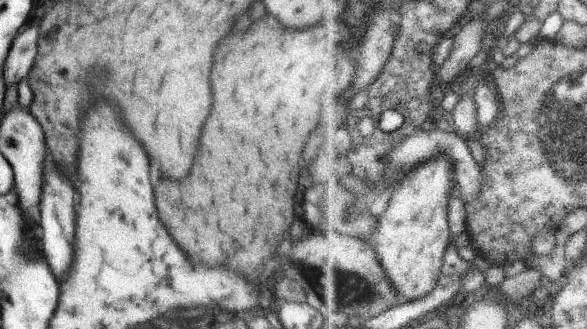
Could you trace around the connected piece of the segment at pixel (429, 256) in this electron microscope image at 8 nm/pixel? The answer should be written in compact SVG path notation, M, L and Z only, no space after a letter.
M437 158L427 164L418 166L404 179L403 186L396 189L392 195L390 206L379 216L378 225L371 234L366 234L366 240L378 252L380 263L384 266L388 277L392 280L398 295L407 299L406 303L423 300L431 295L443 276L443 267L448 248L452 244L451 221L449 218L449 201L456 191L455 166L449 158Z

